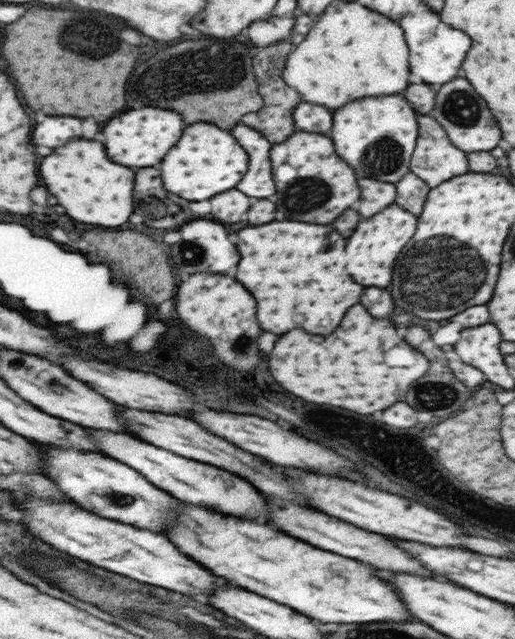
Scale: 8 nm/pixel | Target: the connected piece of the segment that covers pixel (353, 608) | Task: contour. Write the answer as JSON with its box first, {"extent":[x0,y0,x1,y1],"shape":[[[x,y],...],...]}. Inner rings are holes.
{"extent":[166,505,418,623],"shape":[[[188,505],[188,517],[180,517],[180,525],[170,529],[166,537],[172,537],[184,553],[192,553],[200,565],[208,565],[218,577],[234,581],[246,591],[280,601],[320,623],[418,623],[406,611],[392,585],[382,581],[376,571],[366,569],[354,559],[286,537],[266,525]]]}

